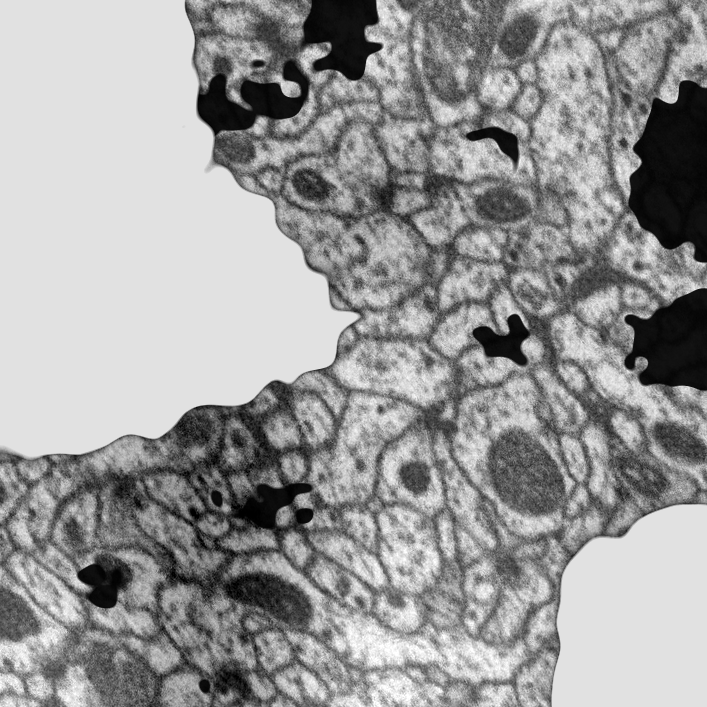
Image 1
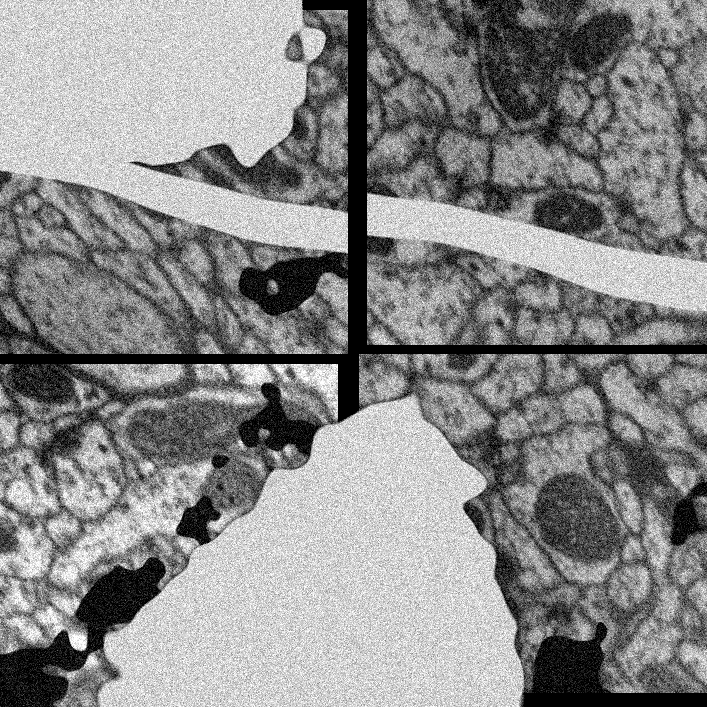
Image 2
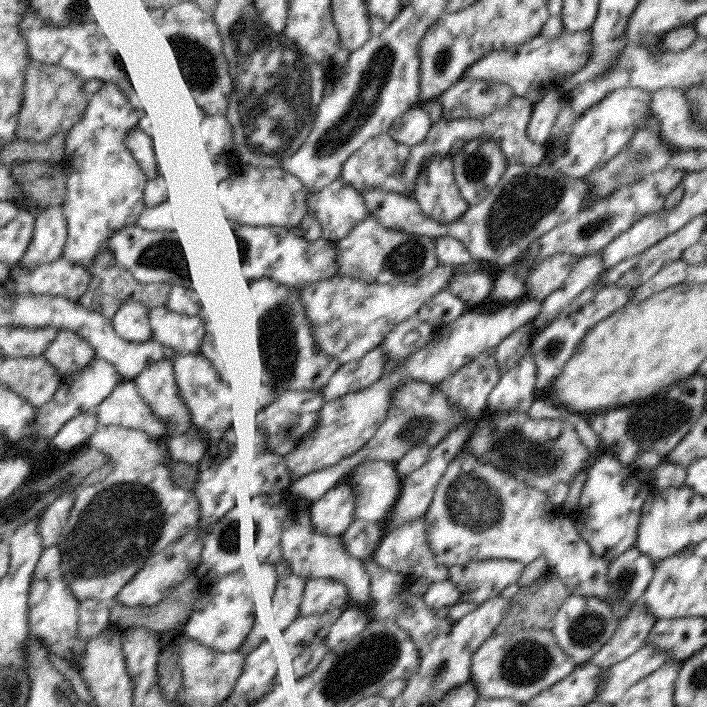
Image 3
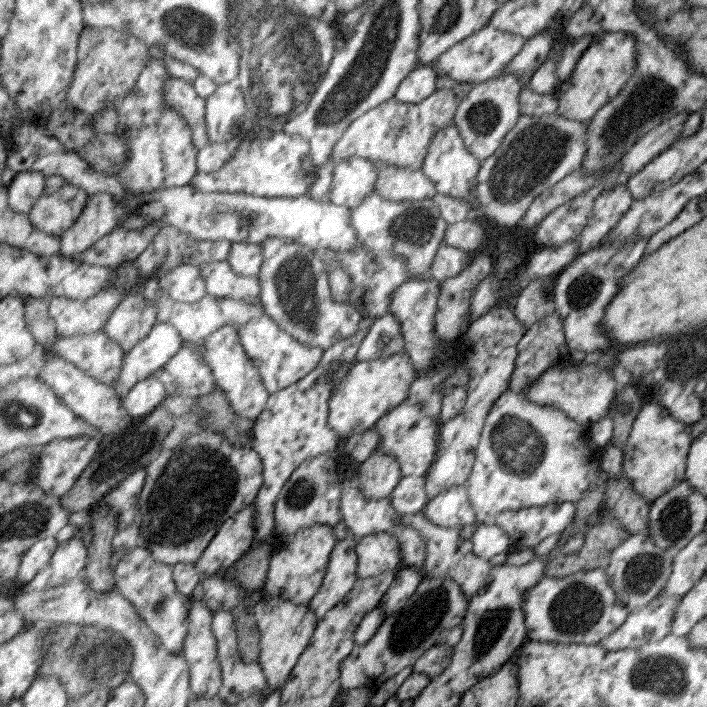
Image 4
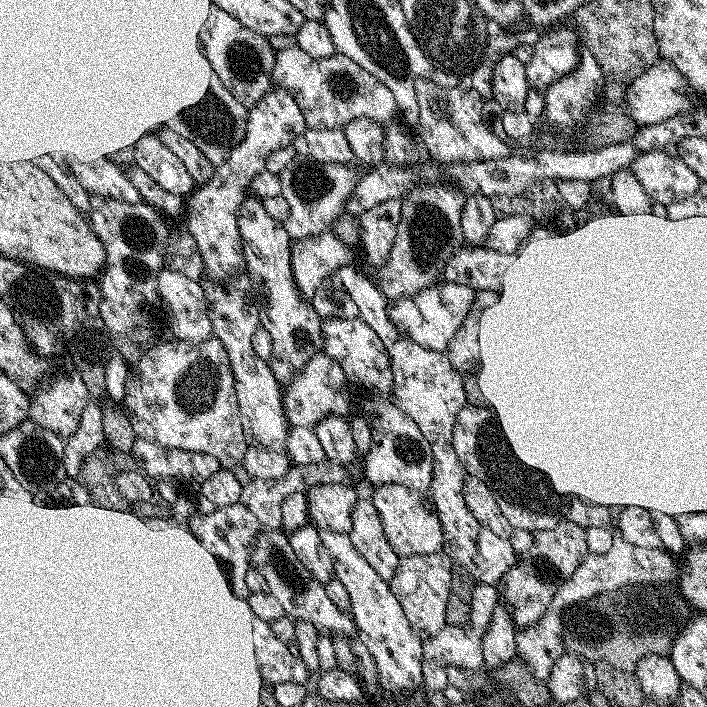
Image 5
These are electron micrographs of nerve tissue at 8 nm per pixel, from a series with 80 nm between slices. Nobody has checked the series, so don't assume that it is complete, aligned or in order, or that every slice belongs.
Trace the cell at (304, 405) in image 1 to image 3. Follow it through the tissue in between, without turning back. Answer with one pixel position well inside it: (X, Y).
(333, 513)

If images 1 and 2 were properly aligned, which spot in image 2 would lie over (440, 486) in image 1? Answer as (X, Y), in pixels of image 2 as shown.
(492, 530)

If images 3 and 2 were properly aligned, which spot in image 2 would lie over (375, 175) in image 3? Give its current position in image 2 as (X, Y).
(417, 121)

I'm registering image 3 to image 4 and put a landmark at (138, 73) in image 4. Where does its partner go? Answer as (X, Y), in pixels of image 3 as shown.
(89, 109)

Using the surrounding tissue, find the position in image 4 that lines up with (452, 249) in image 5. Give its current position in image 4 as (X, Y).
(269, 290)

